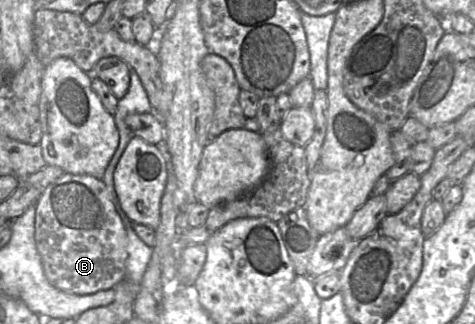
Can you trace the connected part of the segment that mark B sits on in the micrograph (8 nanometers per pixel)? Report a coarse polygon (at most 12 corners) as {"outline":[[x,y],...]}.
{"outline":[[64,173],[36,203],[46,277],[94,294],[126,278],[105,184]]}

